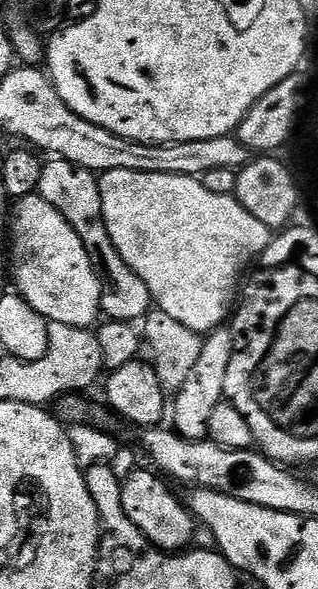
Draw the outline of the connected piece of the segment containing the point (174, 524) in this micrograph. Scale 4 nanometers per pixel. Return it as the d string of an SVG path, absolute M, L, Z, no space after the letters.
M137 469L121 482L124 513L128 521L144 533L152 547L167 553L181 552L195 542L196 521L187 504L178 503L177 497L170 492L171 484L161 474L150 471Z

